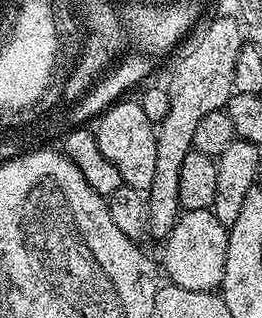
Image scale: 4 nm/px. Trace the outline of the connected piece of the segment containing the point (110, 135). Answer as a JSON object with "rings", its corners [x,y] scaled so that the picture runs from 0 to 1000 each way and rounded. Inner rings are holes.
{"rings":[[[443,318],[389,349],[366,384],[374,396],[355,399],[366,453],[382,453],[382,478],[458,541],[469,585],[569,604],[595,557],[595,396],[550,358],[538,318],[481,318]]]}

